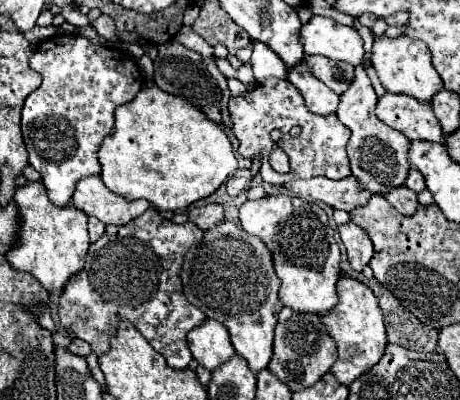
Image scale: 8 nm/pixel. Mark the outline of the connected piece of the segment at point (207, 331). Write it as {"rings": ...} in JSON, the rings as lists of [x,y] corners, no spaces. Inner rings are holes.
{"rings":[[[207,320],[191,330],[187,334],[187,344],[199,366],[207,370],[215,370],[219,364],[225,364],[231,356],[235,356],[227,328],[215,320]]]}

